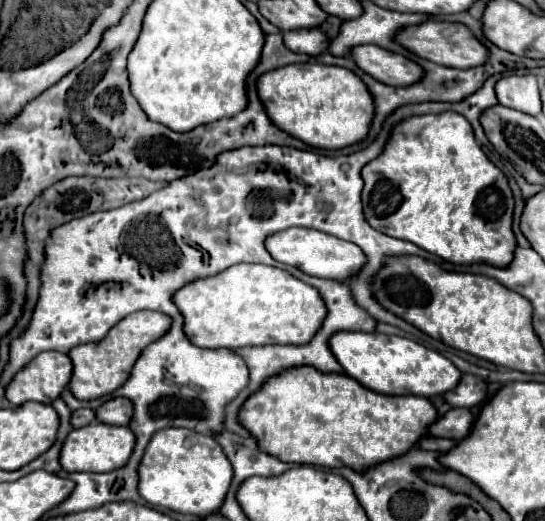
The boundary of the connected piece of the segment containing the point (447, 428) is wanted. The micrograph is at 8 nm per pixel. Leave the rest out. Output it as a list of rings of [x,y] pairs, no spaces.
[[[449,409],[445,415],[441,415],[427,433],[433,437],[447,437],[447,439],[463,439],[473,423],[473,415],[469,409]]]

